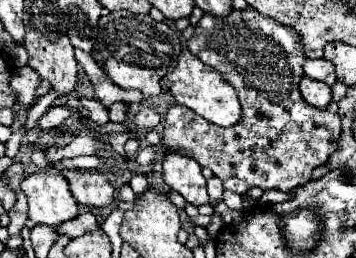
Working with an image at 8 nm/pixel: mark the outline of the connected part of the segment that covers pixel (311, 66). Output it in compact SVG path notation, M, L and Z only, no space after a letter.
M305 59L303 73L305 73L305 77L315 79L315 81L323 81L329 87L337 81L335 67L331 65L331 61L325 61L325 59Z

